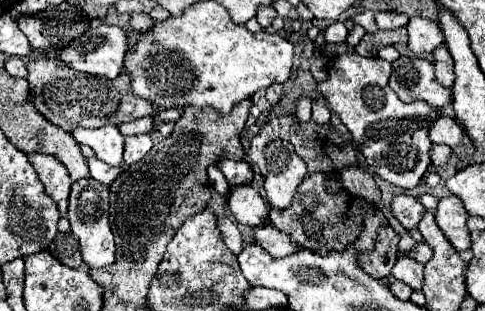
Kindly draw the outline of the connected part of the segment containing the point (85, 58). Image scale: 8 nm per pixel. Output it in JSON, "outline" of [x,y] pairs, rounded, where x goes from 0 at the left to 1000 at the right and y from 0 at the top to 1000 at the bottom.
{"outline":[[[192,74],[142,151],[134,151],[122,170],[113,170],[113,183],[122,183],[130,203],[138,203],[142,215],[151,215],[155,228],[192,235],[192,241],[216,241],[225,254],[237,254],[241,241],[254,235],[262,158],[266,158],[266,119],[262,119],[258,93],[249,93],[241,80],[221,80],[221,74]]]}

